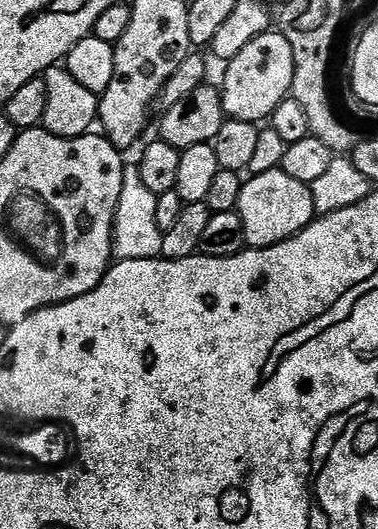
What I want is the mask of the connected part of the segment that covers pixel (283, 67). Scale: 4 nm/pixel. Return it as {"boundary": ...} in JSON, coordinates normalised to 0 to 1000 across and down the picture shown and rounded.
{"boundary":[[[717,57],[667,72],[624,110],[595,123],[598,146],[582,157],[587,198],[601,221],[646,231],[712,229],[714,219],[770,180],[778,164],[778,112],[772,87],[743,57]]]}

